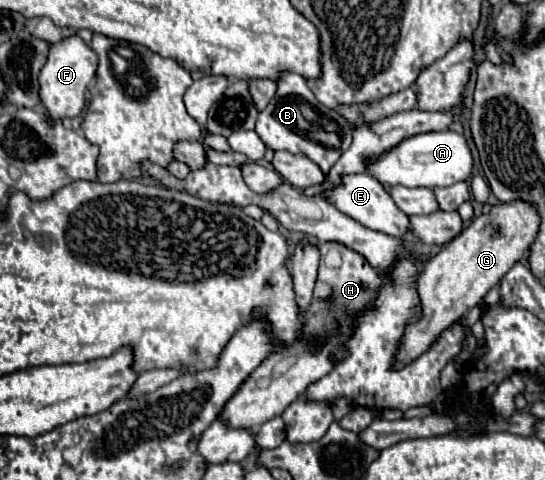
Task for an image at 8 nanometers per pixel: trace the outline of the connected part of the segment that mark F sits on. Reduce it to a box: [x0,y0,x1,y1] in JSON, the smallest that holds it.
[38,35,98,123]

